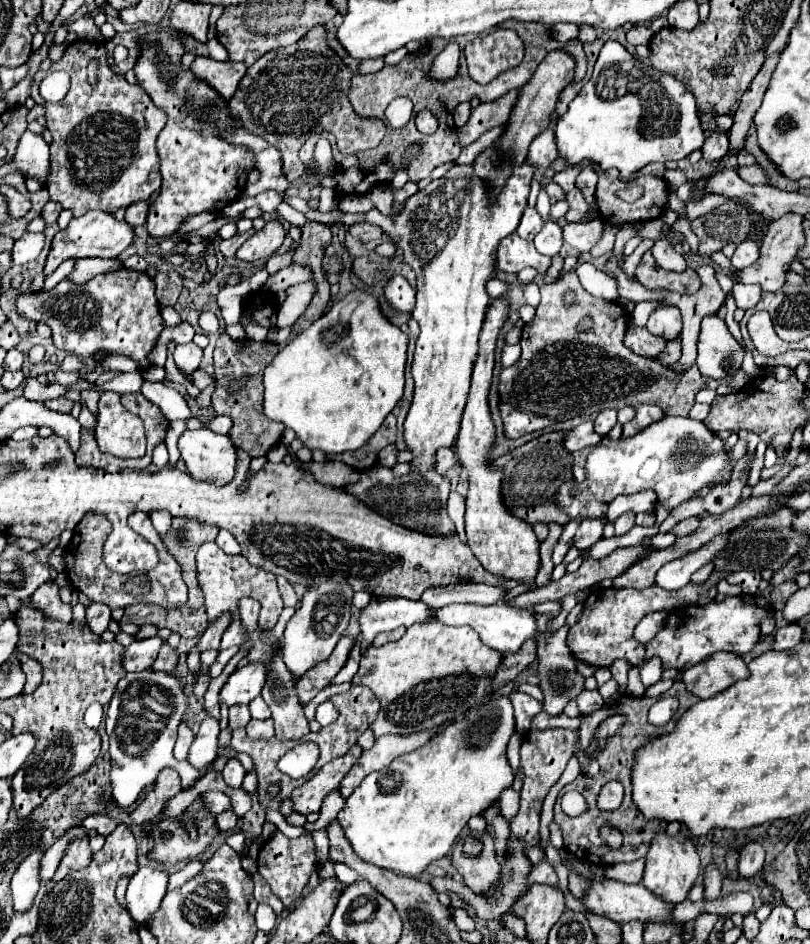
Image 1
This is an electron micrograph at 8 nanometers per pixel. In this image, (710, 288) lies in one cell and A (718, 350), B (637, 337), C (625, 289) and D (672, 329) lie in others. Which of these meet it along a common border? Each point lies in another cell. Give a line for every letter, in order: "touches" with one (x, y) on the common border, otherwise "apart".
A: touches (698, 335)
B: touches (637, 325)
C: touches (652, 299)
D: touches (668, 305)

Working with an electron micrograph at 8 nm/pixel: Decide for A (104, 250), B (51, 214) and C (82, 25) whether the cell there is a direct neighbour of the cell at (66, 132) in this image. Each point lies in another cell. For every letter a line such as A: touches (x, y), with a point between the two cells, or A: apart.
A: touches (93, 210)
B: touches (57, 203)
C: touches (90, 39)

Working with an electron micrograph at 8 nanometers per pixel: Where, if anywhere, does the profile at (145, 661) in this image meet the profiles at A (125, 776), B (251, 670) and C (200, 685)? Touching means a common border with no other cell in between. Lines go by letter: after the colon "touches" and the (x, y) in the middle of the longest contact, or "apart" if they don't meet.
A: touches (138, 671)
B: apart
C: apart

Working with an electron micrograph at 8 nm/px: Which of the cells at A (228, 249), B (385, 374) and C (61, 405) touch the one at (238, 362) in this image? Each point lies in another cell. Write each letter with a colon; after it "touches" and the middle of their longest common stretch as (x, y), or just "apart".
A: apart
B: touches (264, 391)
C: apart

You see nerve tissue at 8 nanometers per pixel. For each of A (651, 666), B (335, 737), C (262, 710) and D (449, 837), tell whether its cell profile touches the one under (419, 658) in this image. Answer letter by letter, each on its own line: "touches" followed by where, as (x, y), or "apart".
A: apart
B: touches (377, 699)
C: apart
D: touches (464, 715)

